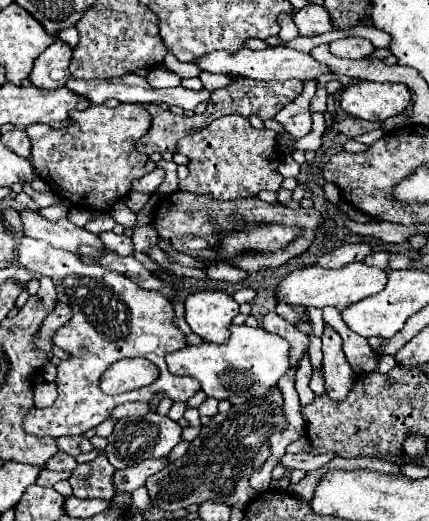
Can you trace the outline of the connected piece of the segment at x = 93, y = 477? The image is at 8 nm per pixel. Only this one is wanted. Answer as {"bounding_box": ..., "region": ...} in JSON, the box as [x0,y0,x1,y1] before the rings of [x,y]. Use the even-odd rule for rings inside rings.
{"bounding_box":[70,454,114,500],"region":[[[104,454],[96,456],[88,464],[80,464],[70,476],[74,496],[112,500],[112,474],[114,466],[104,458]]]}

